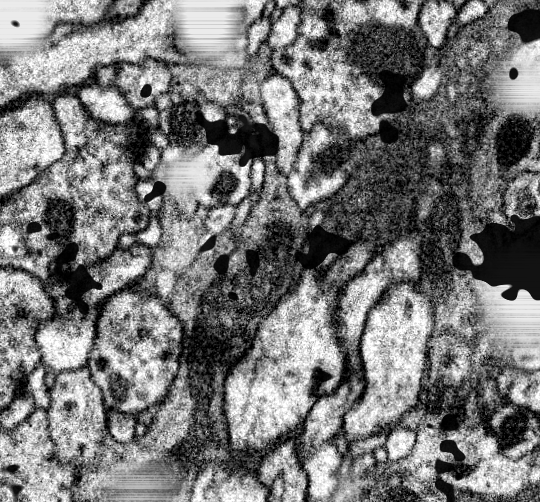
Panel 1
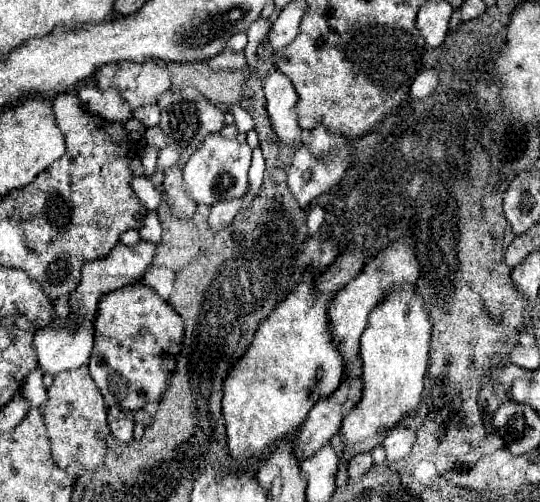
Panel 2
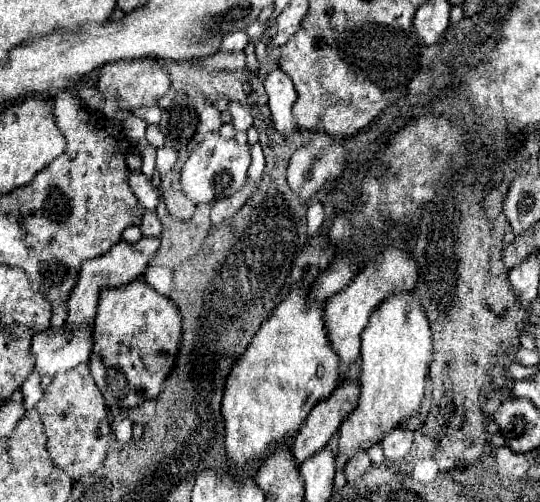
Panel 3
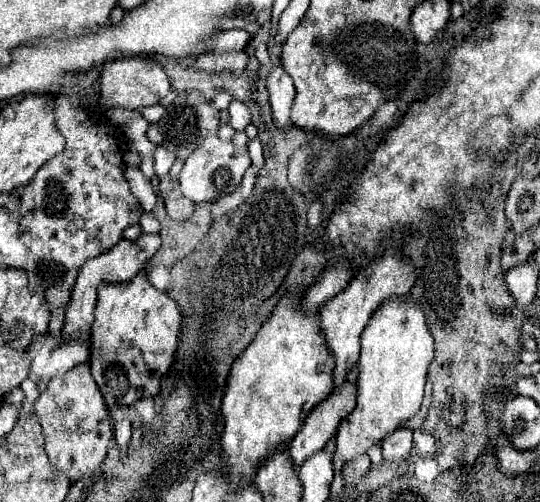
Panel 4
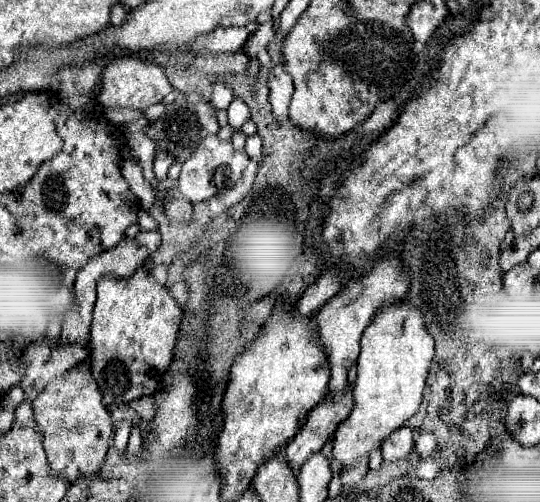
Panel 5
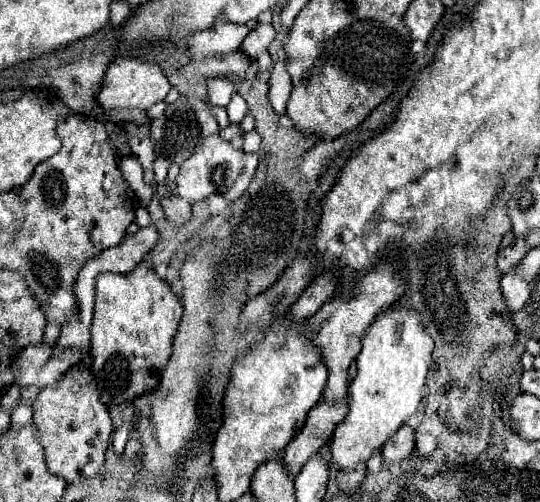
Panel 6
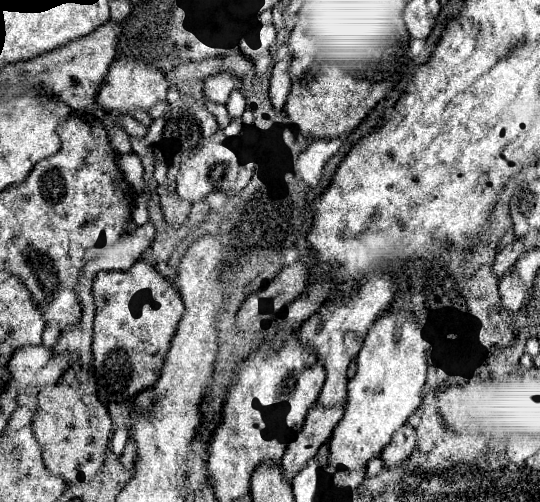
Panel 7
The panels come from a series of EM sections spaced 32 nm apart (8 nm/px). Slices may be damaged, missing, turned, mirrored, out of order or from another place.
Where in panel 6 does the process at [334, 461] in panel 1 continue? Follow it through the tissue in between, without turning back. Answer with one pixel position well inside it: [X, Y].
[311, 486]

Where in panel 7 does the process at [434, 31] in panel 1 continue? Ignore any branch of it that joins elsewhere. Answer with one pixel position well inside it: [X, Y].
[421, 15]

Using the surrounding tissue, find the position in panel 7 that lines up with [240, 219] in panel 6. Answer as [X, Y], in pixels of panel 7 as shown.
[240, 219]

